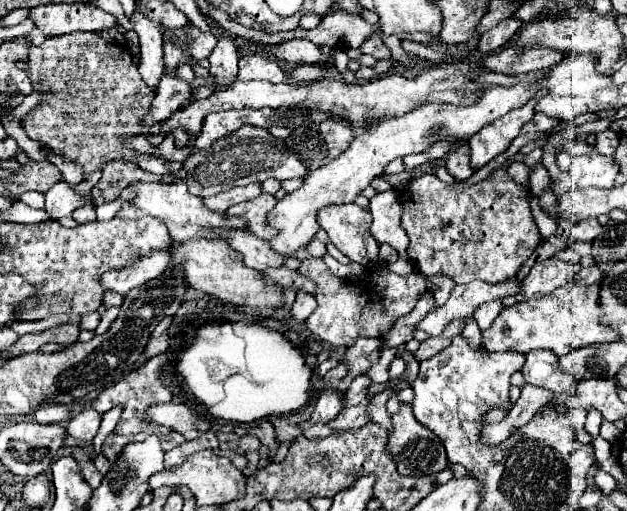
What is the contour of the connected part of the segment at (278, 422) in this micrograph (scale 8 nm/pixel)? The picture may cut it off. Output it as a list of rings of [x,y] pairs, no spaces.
[[[305,408],[305,410],[293,412],[293,414],[285,414],[285,416],[271,418],[269,422],[277,430],[277,440],[279,442],[291,442],[291,440],[295,440],[301,434],[299,422],[305,422],[309,418],[309,414],[311,414],[311,408]]]

